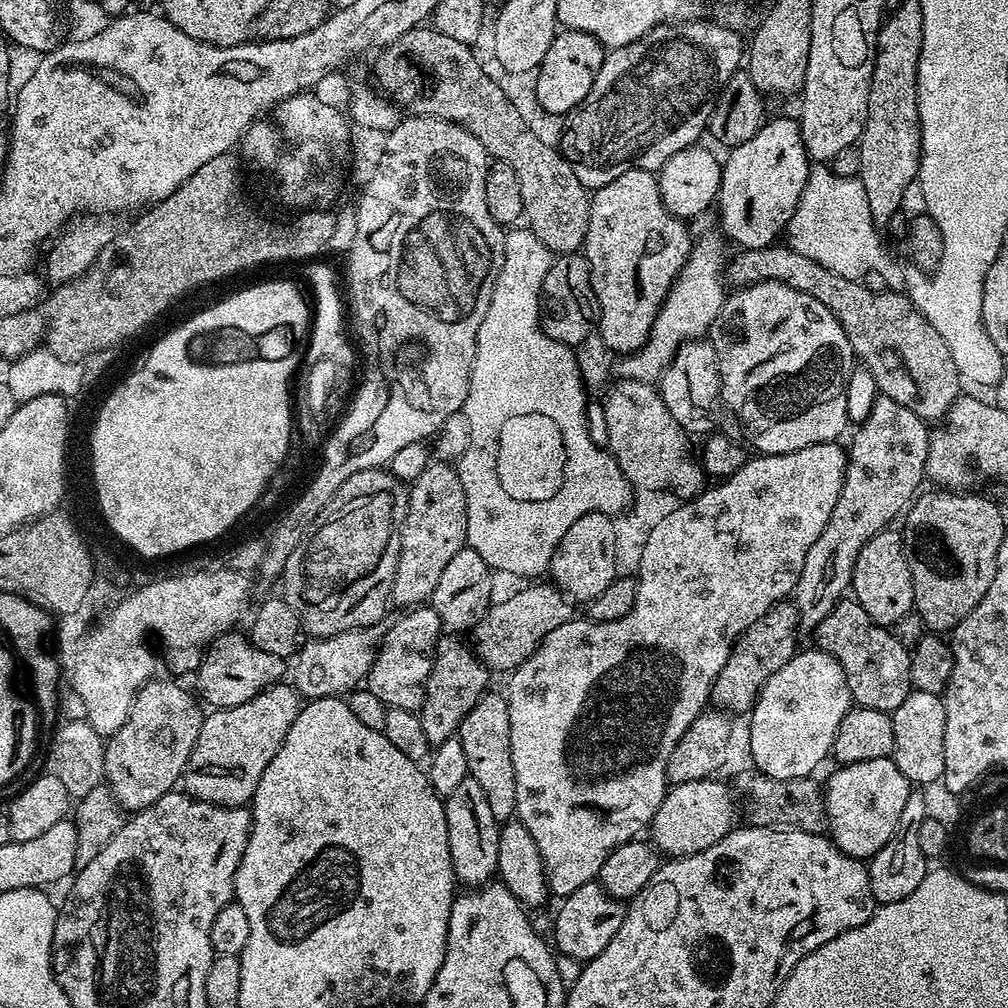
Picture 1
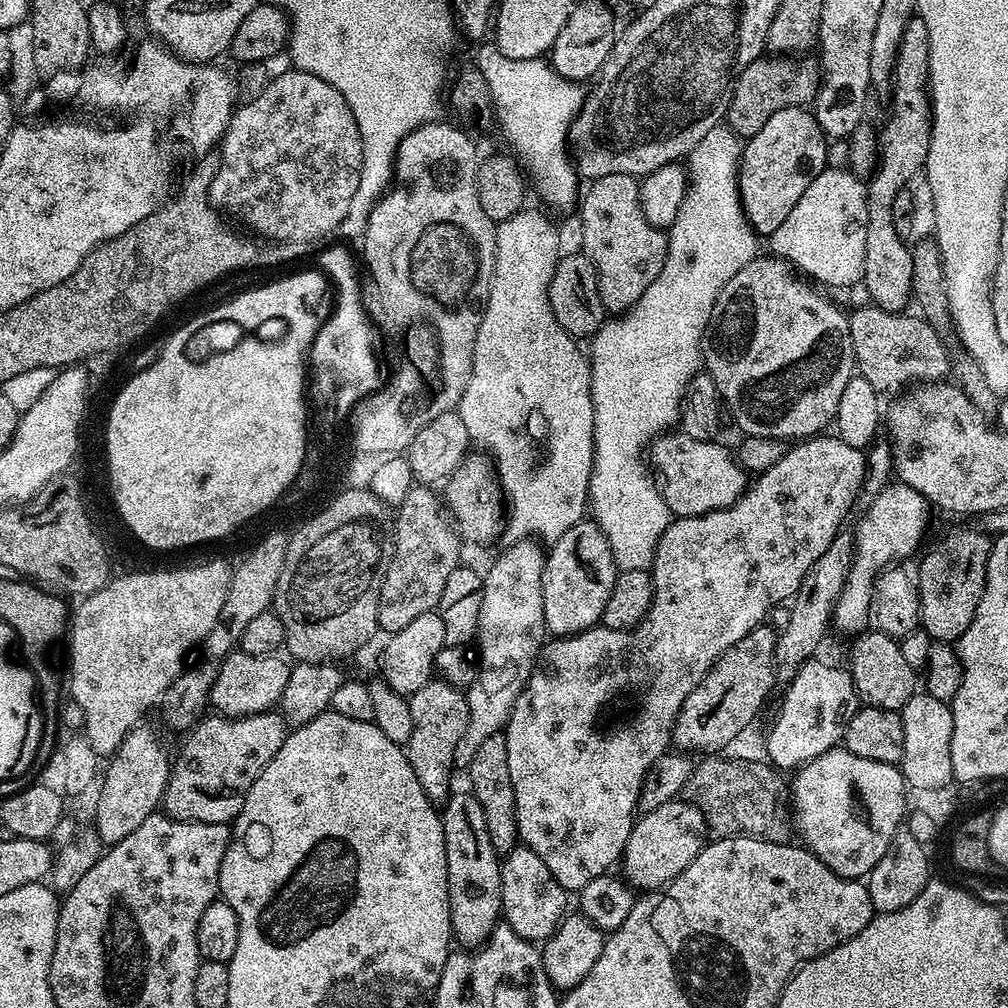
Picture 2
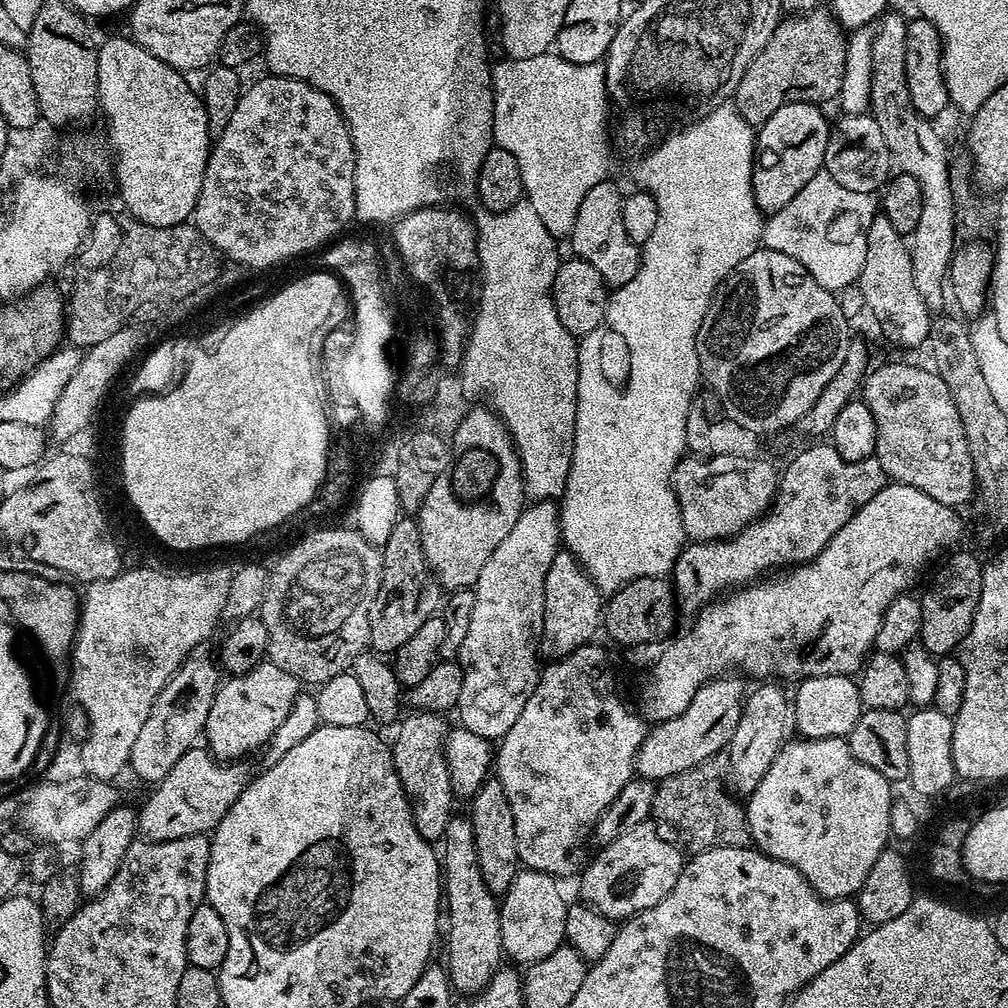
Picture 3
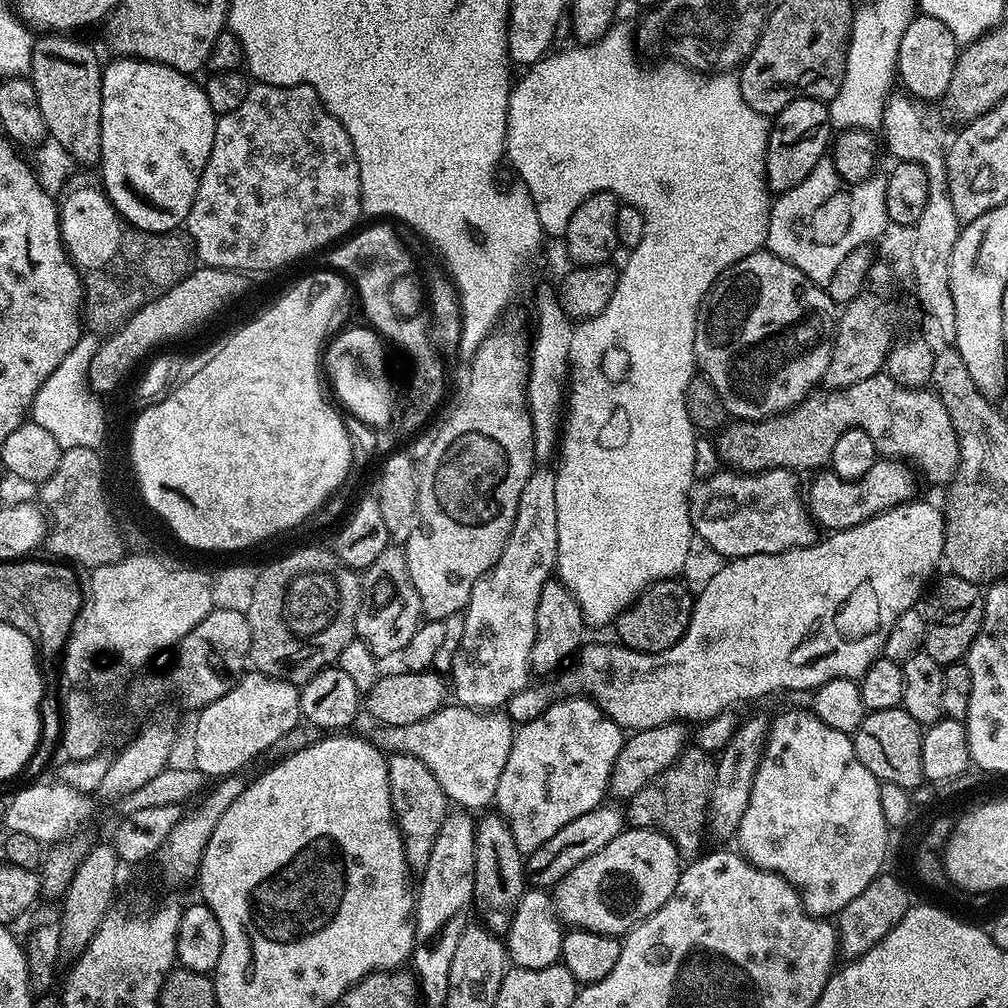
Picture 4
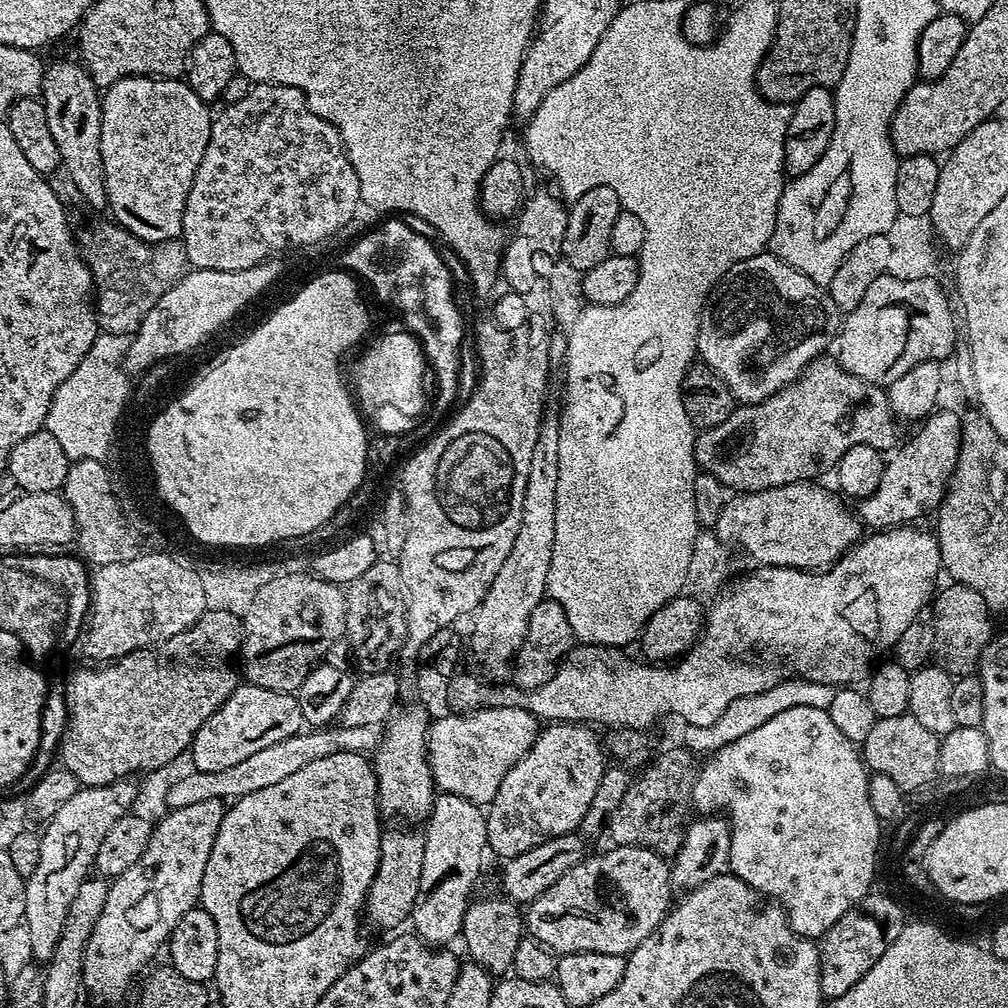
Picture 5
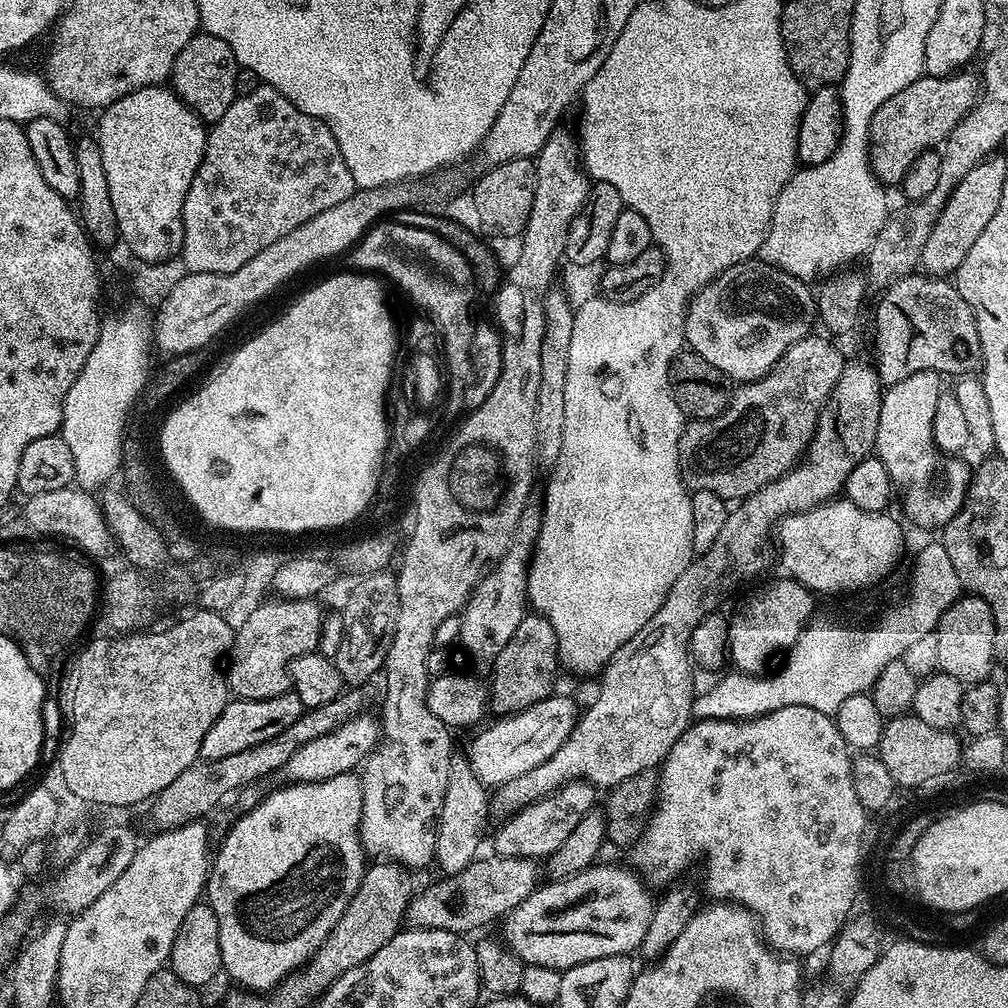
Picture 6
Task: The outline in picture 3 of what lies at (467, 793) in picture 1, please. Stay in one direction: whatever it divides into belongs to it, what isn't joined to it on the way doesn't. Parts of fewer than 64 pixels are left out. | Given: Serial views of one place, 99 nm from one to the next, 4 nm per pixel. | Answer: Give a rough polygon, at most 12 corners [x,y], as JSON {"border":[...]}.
{"border":[[467,815],[444,831],[446,971],[475,994],[505,959]]}

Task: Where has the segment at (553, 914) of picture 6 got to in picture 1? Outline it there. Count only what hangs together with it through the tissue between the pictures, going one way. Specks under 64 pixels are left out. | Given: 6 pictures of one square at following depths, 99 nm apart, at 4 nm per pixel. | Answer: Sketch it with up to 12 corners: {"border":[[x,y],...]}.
{"border":[[720,778],[672,784],[650,840],[698,854],[737,823]]}

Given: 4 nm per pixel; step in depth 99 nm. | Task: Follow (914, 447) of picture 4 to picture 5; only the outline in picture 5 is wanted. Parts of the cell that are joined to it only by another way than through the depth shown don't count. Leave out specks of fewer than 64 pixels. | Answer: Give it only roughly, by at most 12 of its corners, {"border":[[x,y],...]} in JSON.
{"border":[[817,356],[696,438],[733,493],[897,447],[888,393]]}

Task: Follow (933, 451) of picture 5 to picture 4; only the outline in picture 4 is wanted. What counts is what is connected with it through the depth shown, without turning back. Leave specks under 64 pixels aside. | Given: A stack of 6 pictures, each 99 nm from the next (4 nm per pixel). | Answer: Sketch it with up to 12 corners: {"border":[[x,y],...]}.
{"border":[[878,458],[847,480],[820,470],[806,507],[824,530],[858,526],[917,495],[911,467]]}

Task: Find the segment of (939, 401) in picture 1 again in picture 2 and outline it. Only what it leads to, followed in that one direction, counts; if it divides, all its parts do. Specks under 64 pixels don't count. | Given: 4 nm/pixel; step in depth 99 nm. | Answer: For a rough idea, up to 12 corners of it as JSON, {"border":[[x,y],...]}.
{"border":[[857,307],[856,368],[881,394],[949,375],[919,315]]}

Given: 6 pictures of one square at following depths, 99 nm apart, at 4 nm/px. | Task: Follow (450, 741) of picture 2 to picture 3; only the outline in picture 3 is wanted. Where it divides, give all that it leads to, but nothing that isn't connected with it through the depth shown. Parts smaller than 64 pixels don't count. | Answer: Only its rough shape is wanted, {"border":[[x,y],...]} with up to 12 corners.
{"border":[[412,710],[390,740],[414,824],[443,837],[454,815],[441,713]]}

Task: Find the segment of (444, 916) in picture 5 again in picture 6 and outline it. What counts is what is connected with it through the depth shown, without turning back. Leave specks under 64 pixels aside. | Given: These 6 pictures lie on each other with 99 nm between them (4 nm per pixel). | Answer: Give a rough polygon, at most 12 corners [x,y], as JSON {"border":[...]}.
{"border":[[453,755],[436,817],[435,867],[477,859],[489,793]]}

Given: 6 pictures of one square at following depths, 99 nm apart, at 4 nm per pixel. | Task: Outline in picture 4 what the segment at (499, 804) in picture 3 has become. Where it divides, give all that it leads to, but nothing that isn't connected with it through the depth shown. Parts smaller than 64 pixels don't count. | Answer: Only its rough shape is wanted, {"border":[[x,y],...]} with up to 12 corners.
{"border":[[499,814],[475,821],[472,904],[507,933],[526,856]]}

